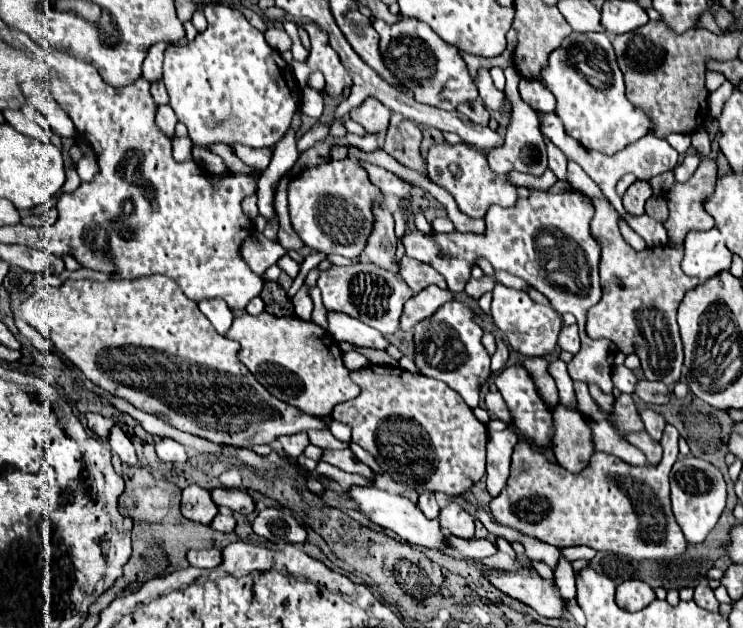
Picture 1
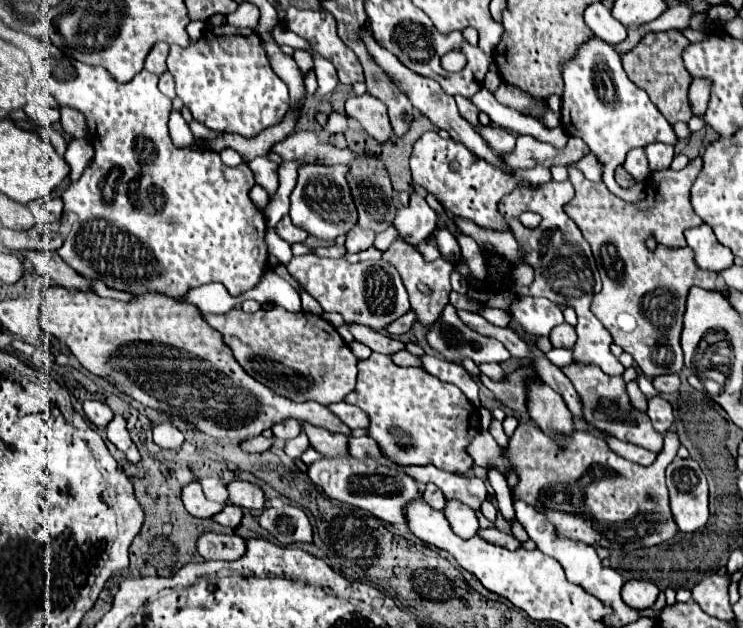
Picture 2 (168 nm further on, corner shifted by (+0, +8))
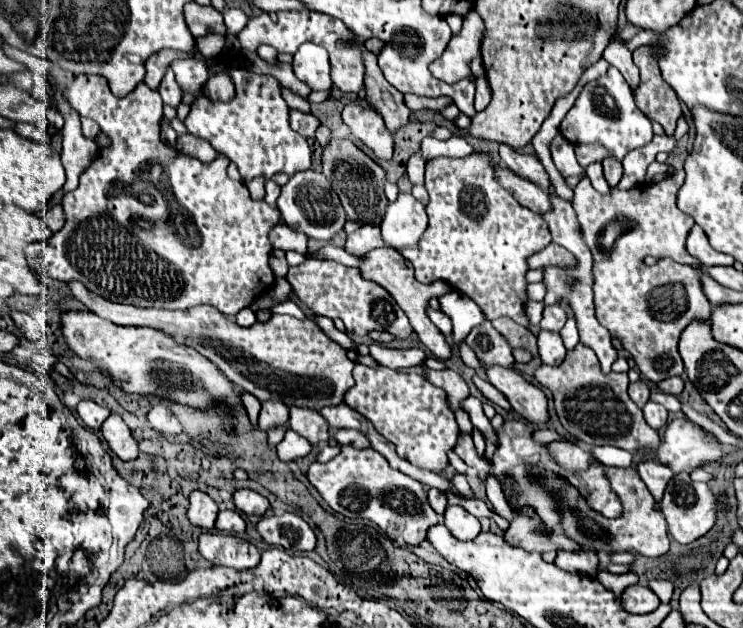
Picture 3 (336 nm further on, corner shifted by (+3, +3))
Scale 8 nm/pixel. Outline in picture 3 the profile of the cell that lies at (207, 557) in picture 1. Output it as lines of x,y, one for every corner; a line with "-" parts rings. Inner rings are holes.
205,532
199,536
199,554
217,566
229,566
235,570
255,568
261,558
259,550
251,542
235,534
213,532

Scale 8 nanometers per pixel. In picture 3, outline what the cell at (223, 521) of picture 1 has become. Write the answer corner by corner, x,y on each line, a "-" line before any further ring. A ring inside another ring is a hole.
223,510
217,516
215,528
223,530
223,532
235,532
237,534
237,532
245,530
245,520
241,518
241,514
237,510

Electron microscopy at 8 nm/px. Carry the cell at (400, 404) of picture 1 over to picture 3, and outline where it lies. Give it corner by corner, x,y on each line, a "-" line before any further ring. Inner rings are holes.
357,362
353,378
355,386
347,390
345,404
363,414
381,436
395,444
403,460
431,472
441,472
449,466
447,452
455,448
461,432
445,390
429,384
415,370
391,370
381,364
371,368

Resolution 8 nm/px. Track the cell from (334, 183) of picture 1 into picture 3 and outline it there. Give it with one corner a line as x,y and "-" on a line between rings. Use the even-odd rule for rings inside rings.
303,170
293,174
291,180
281,188
277,208
289,228
315,240
331,240
347,222
347,214
339,202
339,196
333,192
331,182
315,170

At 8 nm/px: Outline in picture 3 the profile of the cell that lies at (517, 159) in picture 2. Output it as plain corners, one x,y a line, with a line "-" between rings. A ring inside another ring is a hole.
577,144
575,146
575,156
577,156
579,164
583,168
587,168
591,162
597,162
597,160
607,158
609,152
605,148
601,148
601,146
581,146
581,144

